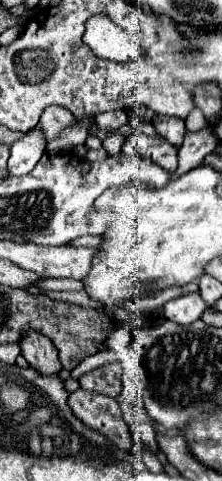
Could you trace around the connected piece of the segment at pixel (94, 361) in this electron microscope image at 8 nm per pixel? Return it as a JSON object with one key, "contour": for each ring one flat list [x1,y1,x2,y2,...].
{"contour":[[98,352,98,354,94,354,94,356,88,356,88,358,84,358,84,360,72,370,72,378,78,380,82,374,86,374,86,372,90,372,90,370,94,370,94,368,100,368,100,366,104,366,104,364,108,364,108,362,114,362,114,360,116,360,116,354,114,354,114,352]]}

